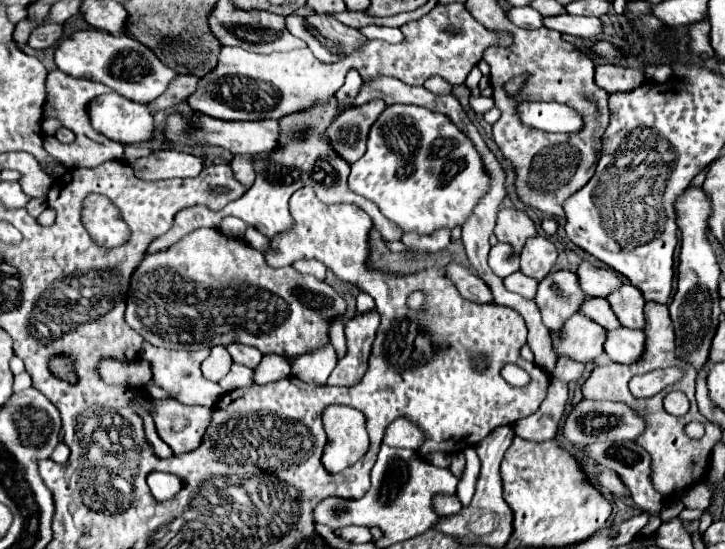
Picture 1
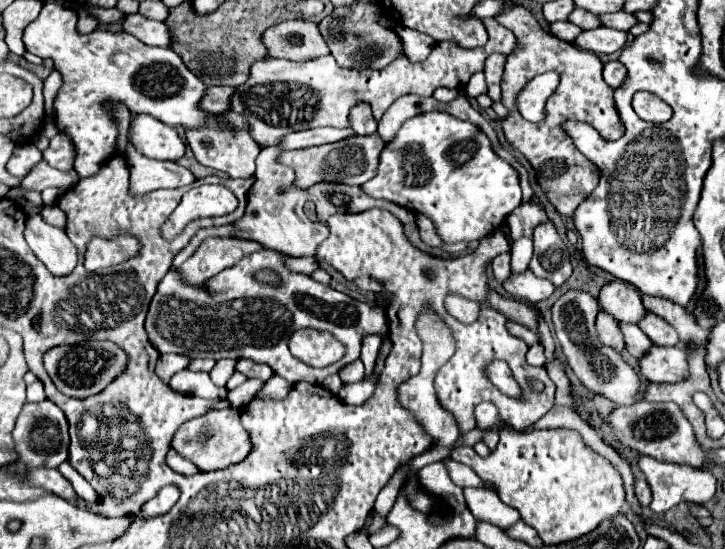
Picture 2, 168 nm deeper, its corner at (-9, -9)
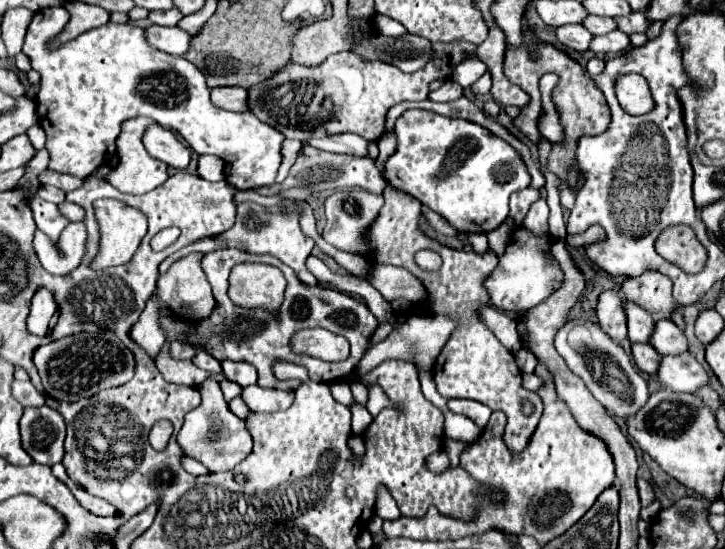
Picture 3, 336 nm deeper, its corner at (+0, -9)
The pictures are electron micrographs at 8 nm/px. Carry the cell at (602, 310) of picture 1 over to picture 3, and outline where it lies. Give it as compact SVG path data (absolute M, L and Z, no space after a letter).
M632 344L632 356L634 356L636 366L642 372L646 372L650 376L656 376L662 356L650 344Z

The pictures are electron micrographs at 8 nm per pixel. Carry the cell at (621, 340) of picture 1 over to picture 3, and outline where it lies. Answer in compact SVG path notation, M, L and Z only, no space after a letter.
M688 352L682 356L664 356L656 380L674 392L698 392L702 386L708 386L704 366Z

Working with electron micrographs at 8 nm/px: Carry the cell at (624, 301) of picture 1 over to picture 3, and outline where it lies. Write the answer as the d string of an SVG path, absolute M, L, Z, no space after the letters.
M660 318L656 322L656 330L654 336L650 340L650 344L662 354L670 354L670 356L678 356L688 352L688 338L686 334L668 318Z

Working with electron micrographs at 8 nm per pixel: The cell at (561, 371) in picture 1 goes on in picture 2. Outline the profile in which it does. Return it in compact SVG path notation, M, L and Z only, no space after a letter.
M567 290L557 298L557 302L551 306L551 314L553 314L555 336L561 346L561 354L565 356L573 374L581 380L581 384L589 392L601 394L615 404L633 404L639 398L637 372L629 364L625 364L621 354L599 344L595 336L597 312L599 312L599 302L583 290Z

